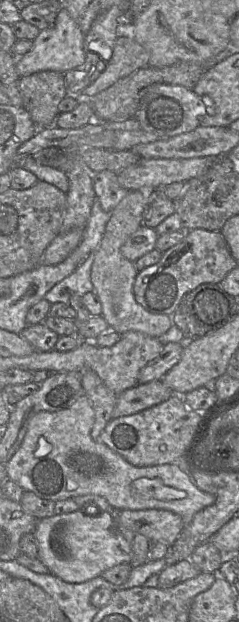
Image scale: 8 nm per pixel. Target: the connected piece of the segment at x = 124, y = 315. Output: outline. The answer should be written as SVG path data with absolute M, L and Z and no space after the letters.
M129 191L111 211L103 238L94 252L91 268L93 293L102 305L102 317L109 326L119 334L127 331L138 331L152 337L160 337L173 325L170 315L155 314L141 306L135 299L133 286L138 273L135 262L126 259L120 252L126 239L142 225L142 216L148 201L148 191Z

